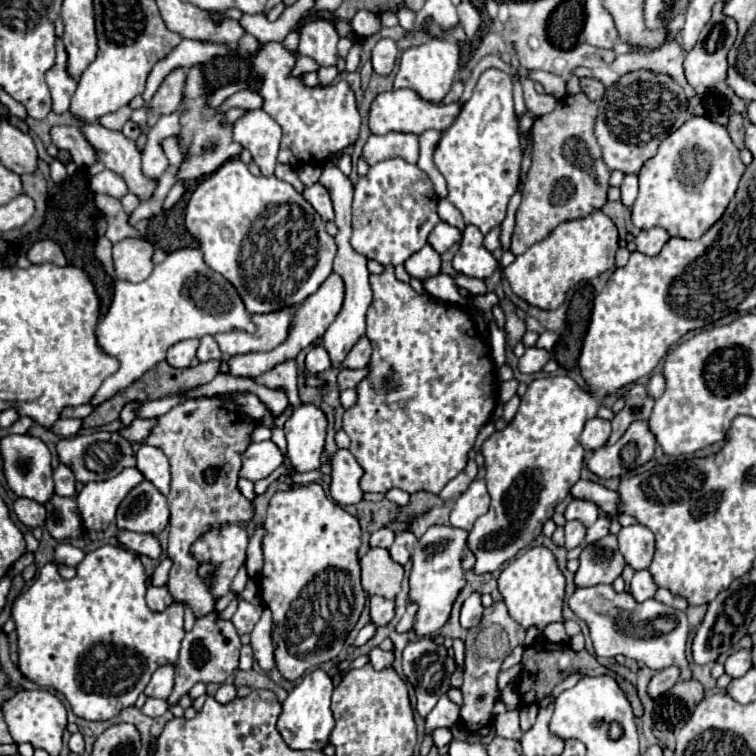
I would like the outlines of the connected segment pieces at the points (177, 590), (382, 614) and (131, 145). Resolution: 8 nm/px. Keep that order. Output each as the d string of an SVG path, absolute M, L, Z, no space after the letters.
M199 398L199 400L187 400L167 414L157 418L157 424L153 426L151 434L147 436L145 444L155 446L163 450L163 454L169 458L171 464L171 494L169 494L169 510L171 510L171 532L169 532L169 558L173 560L173 568L169 574L169 592L173 596L175 604L189 606L193 610L195 618L201 618L201 614L209 614L215 600L209 592L209 580L197 576L197 560L189 554L189 546L211 526L221 526L227 522L239 522L247 524L253 518L253 506L243 494L237 490L237 478L241 470L241 454L251 444L249 432L255 428L255 420L249 418L237 404L223 402L217 398Z
M371 596L369 606L371 606L371 620L377 626L389 624L389 620L395 616L395 602L393 600L387 600L381 596Z
M99 122L83 124L81 130L89 144L95 148L103 166L119 174L125 180L131 194L135 194L141 202L153 196L157 180L145 178L145 174L141 172L141 152L135 140L125 138L121 132L107 130Z

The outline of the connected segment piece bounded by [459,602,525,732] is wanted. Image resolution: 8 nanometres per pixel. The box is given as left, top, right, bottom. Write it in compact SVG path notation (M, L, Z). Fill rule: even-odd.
M495 602L485 608L483 618L477 626L473 626L465 640L465 684L461 692L465 692L463 706L461 706L461 724L475 732L491 722L491 708L499 700L497 692L497 674L503 660L513 652L515 646L523 646L525 630L509 616L505 602Z

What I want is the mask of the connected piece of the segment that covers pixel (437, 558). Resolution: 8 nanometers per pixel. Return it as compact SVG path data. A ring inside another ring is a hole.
M431 526L419 540L413 550L411 562L411 592L409 592L409 602L419 604L419 612L415 618L413 630L419 636L431 636L435 634L449 618L451 606L461 592L465 578L461 570L461 556L467 550L467 532L465 530L455 530L451 526Z

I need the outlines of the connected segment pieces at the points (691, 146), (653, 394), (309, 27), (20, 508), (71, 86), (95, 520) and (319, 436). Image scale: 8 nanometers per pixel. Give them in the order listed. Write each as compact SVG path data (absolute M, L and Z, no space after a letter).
M689 118L681 128L677 128L669 138L659 144L659 152L645 162L639 172L639 196L631 208L633 224L637 228L665 228L669 236L679 236L685 240L695 240L709 226L713 226L725 212L727 204L737 192L737 184L745 172L745 164L739 158L737 146L731 142L725 126L709 122L709 118Z
M653 374L649 384L647 384L647 396L649 398L659 398L665 390L665 378L661 374Z
M313 18L301 28L299 54L311 56L319 66L335 66L339 60L337 42L339 34L335 26L327 20Z
M19 498L15 502L13 510L15 510L19 522L25 524L27 528L37 528L37 526L43 526L43 522L45 522L45 508L35 500Z
M57 38L57 58L55 58L53 68L45 72L45 80L47 80L47 86L51 90L53 112L57 112L57 114L67 112L69 104L71 104L71 96L77 90L77 80L69 78L67 52L65 52L61 38Z
M125 468L121 474L109 478L109 480L103 480L103 482L89 482L85 484L85 488L79 492L77 496L77 506L79 506L79 512L81 512L81 518L83 518L83 526L87 532L91 530L105 530L113 520L115 520L115 512L117 512L117 506L119 502L129 494L131 488L135 488L139 482L143 482L145 476L137 470L137 468Z
M303 404L291 412L283 430L287 438L287 456L293 468L297 472L319 470L327 430L325 414L313 404Z

